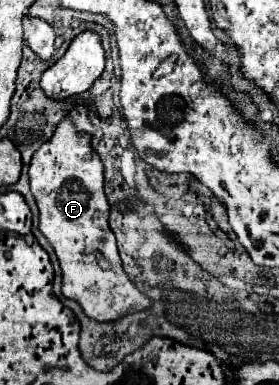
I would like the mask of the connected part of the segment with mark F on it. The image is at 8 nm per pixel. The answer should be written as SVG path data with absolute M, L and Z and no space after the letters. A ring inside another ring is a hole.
M64 119L54 137L34 153L28 175L40 209L40 231L54 247L62 267L62 289L74 291L64 297L80 303L84 313L100 323L150 309L152 301L136 289L122 269L116 239L108 227L110 205L104 195L104 165L90 147L90 139L78 135L72 121ZM90 253L100 253L112 265L98 265L96 257L94 261L88 257ZM88 289L92 289L92 295L86 295Z

